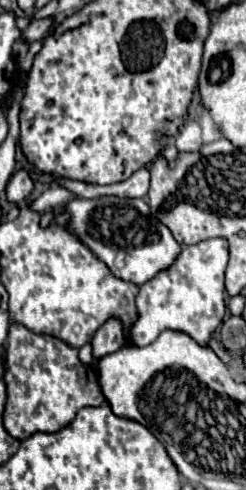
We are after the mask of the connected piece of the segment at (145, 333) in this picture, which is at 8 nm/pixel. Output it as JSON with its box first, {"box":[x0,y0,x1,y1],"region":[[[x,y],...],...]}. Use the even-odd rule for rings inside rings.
{"box":[130,238,228,346],"region":[[[210,238],[202,240],[192,246],[182,246],[178,258],[166,268],[160,270],[152,280],[140,286],[140,292],[136,296],[136,310],[138,318],[130,326],[130,342],[134,346],[148,346],[154,342],[164,330],[174,330],[174,332],[184,332],[192,340],[196,340],[200,346],[208,346],[212,332],[216,332],[222,326],[222,318],[226,314],[226,302],[224,302],[224,272],[228,266],[228,242],[224,238]]]}

